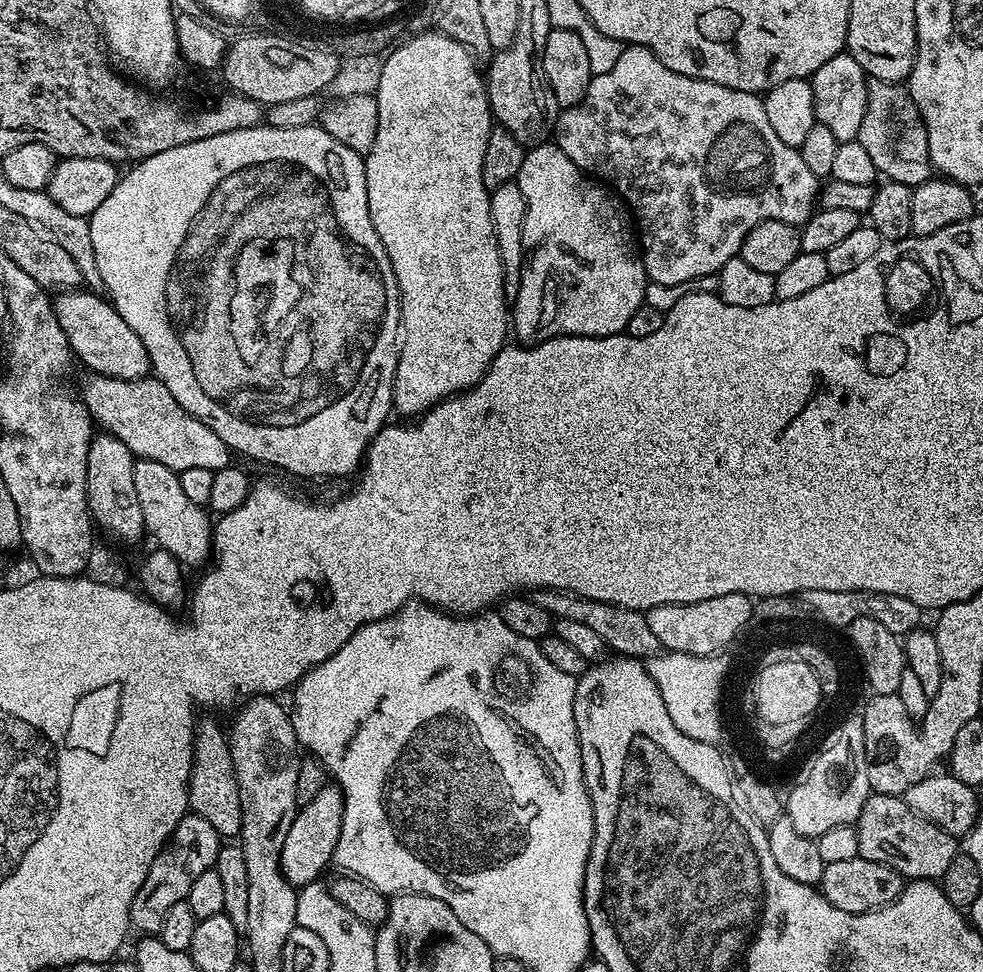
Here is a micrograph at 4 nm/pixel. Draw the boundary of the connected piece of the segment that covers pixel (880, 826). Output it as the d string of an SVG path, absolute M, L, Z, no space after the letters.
M869 796L854 827L858 834L859 856L890 866L909 881L939 881L958 855L957 837L946 834L946 830L934 826L934 822L926 822L926 818L918 818L918 814L898 796Z

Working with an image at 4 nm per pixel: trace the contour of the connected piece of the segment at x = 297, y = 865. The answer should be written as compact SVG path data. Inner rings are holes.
M335 783L325 784L311 802L299 805L294 822L290 822L290 831L286 833L286 842L282 845L280 869L286 882L299 890L307 884L317 883L321 879L327 864L333 863L338 846L338 834L342 832L342 810L344 796Z

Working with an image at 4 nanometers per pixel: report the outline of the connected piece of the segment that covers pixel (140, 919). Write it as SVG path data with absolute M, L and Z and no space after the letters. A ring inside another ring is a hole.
M189 814L178 822L178 826L170 834L170 838L154 858L150 870L146 874L146 882L134 894L134 902L130 906L131 927L137 928L140 934L158 934L162 930L162 921L166 919L166 910L174 906L174 902L187 900L190 886L206 870L215 868L216 859L222 847L222 838L206 818Z

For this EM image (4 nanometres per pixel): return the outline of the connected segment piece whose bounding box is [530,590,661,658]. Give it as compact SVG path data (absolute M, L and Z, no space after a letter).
M536 590L531 593L530 598L556 620L571 618L574 622L582 622L583 625L590 626L590 630L595 630L598 638L602 638L605 649L613 653L633 658L647 658L661 651L658 638L654 638L654 633L650 631L650 625L646 622L643 612L619 608L617 604L587 600L581 596L575 596L573 592Z

